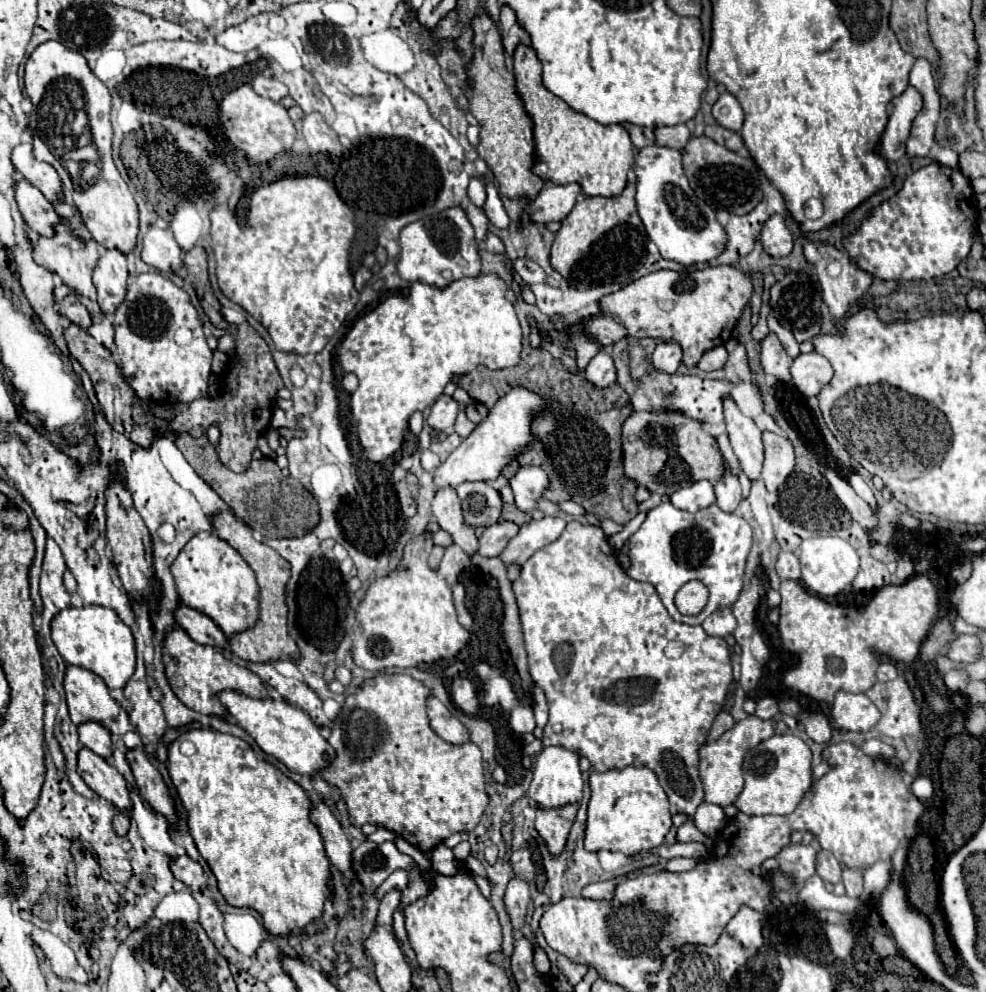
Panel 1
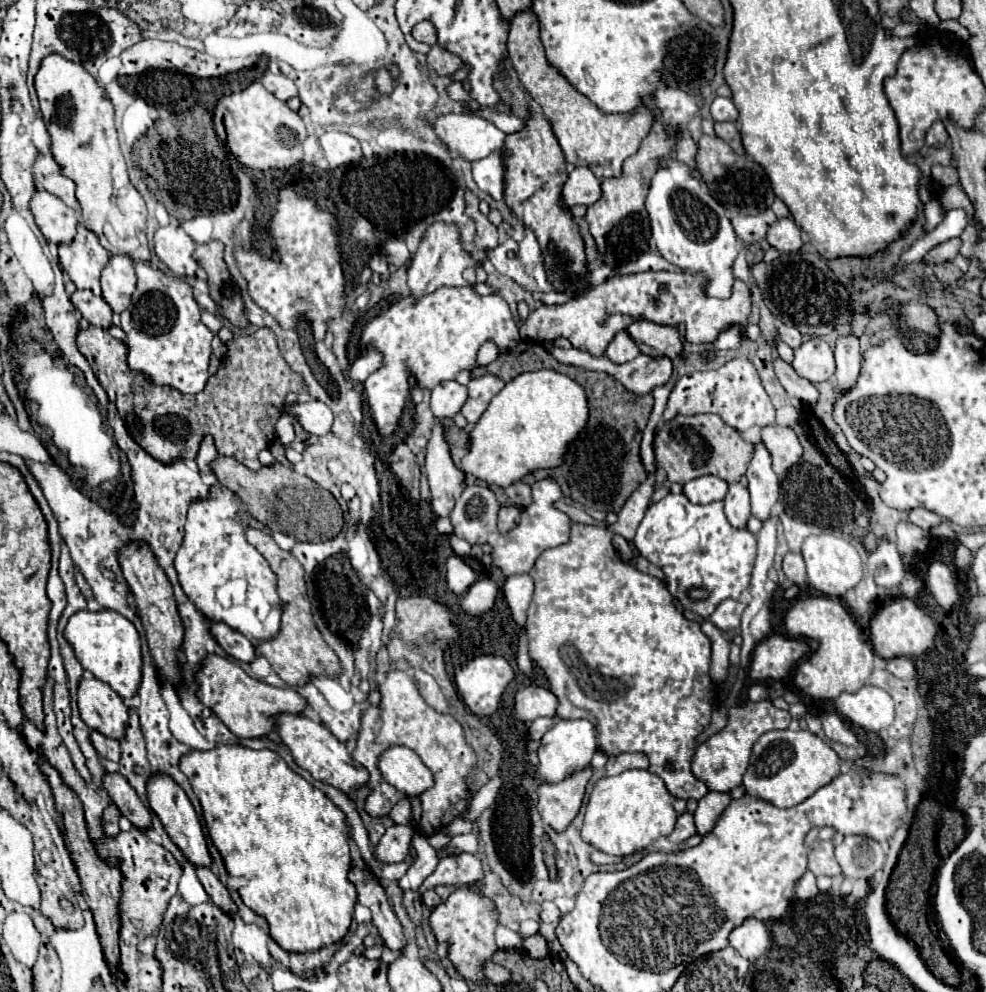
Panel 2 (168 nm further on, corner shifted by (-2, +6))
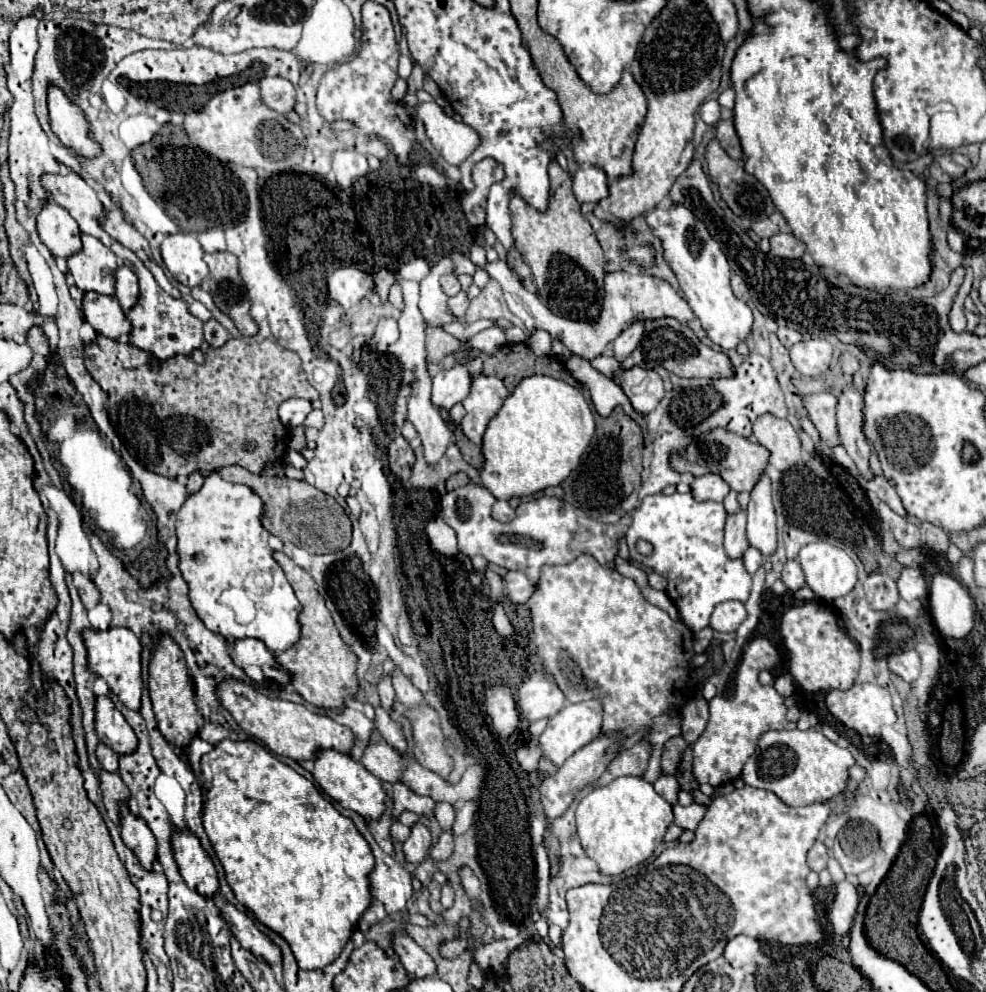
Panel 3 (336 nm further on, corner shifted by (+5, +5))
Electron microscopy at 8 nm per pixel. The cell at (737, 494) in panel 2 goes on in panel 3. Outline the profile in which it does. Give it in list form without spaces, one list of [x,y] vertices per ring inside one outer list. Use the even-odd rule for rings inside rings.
[[[745,513],[727,515],[725,521],[725,551],[729,557],[743,557],[747,549],[747,535],[745,535]]]

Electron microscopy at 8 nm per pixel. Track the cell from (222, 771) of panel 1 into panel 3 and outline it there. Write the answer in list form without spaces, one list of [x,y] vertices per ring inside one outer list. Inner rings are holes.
[[[221,741],[219,745],[215,745],[215,749],[207,755],[201,757],[201,775],[207,779],[209,787],[203,789],[203,827],[209,835],[209,841],[225,869],[225,877],[227,877],[227,883],[229,887],[233,889],[237,901],[241,905],[245,905],[265,927],[269,927],[271,931],[279,933],[291,947],[295,959],[297,959],[297,965],[301,969],[321,969],[323,965],[329,965],[335,957],[339,957],[341,949],[345,947],[345,943],[349,941],[351,933],[353,933],[353,927],[359,923],[361,915],[365,913],[367,905],[371,903],[371,895],[369,895],[369,871],[373,869],[373,855],[371,855],[371,849],[367,845],[367,841],[363,839],[363,835],[355,829],[353,821],[349,817],[343,817],[333,805],[329,799],[325,799],[317,787],[307,781],[303,775],[299,775],[297,771],[293,771],[289,765],[281,763],[273,753],[269,753],[267,747],[255,743],[255,741]]]

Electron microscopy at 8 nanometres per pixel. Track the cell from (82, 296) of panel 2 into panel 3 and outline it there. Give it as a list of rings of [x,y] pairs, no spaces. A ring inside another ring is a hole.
[[[85,293],[81,301],[81,311],[85,321],[101,335],[117,339],[121,335],[127,335],[131,325],[127,325],[127,317],[123,309],[119,309],[119,303],[113,297],[99,295],[99,293]]]

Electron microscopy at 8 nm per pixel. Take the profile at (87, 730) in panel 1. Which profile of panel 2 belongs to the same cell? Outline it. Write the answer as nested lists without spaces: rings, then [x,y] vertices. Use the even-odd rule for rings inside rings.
[[[92,732],[90,738],[92,738],[92,744],[98,750],[100,758],[108,758],[112,762],[120,760],[120,744],[118,744],[118,740],[108,738],[108,736],[100,734],[100,732]]]

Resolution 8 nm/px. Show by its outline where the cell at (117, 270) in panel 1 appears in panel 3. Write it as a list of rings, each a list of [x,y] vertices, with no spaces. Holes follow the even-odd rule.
[[[121,265],[113,273],[113,281],[115,281],[115,293],[113,293],[113,297],[119,301],[119,305],[121,305],[123,311],[131,309],[131,305],[135,305],[137,295],[139,295],[135,273],[129,267]]]

